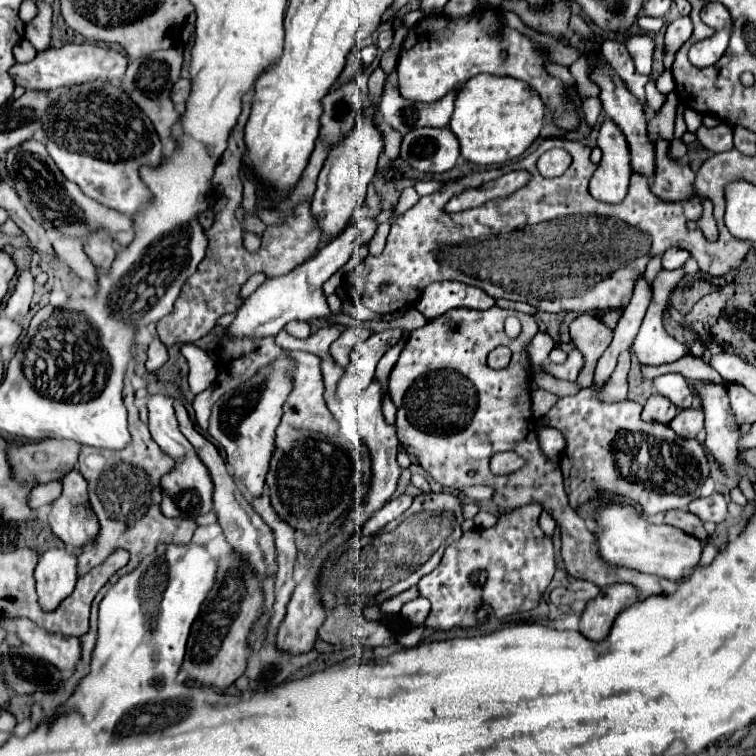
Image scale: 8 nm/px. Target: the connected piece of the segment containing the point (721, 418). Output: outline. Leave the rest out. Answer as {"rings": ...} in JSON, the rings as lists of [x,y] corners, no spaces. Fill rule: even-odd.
{"rings":[[[688,381],[692,389],[696,389],[704,399],[704,429],[706,441],[704,445],[714,455],[714,459],[730,473],[738,475],[738,427],[734,423],[734,415],[730,411],[728,393],[724,387],[714,385],[710,381]]]}

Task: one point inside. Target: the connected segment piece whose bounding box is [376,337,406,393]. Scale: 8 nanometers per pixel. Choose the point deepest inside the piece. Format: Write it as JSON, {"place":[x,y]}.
{"place":[387,362]}

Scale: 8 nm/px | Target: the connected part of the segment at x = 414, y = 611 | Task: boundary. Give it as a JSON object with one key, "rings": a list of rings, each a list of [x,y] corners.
{"rings":[[[418,597],[418,599],[410,601],[410,603],[406,603],[406,605],[402,607],[400,615],[402,615],[402,619],[404,619],[406,623],[410,623],[410,625],[424,625],[426,615],[430,615],[430,603],[428,603],[428,599]]]}

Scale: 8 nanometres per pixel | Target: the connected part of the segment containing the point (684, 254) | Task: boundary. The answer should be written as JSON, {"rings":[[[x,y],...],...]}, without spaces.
{"rings":[[[672,247],[672,249],[668,249],[668,251],[664,253],[662,267],[664,267],[664,269],[680,269],[680,267],[686,263],[686,259],[688,259],[688,257],[690,257],[690,255],[688,255],[688,251]]]}

